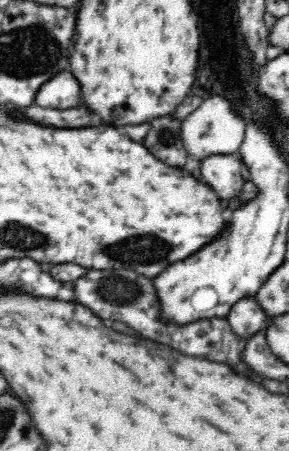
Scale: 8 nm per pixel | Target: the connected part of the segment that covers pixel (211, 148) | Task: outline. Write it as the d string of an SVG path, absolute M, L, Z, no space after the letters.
M206 98L190 114L188 114L176 127L180 131L183 147L188 156L193 158L208 158L214 154L235 155L242 144L245 135L245 121L233 109L227 98Z

